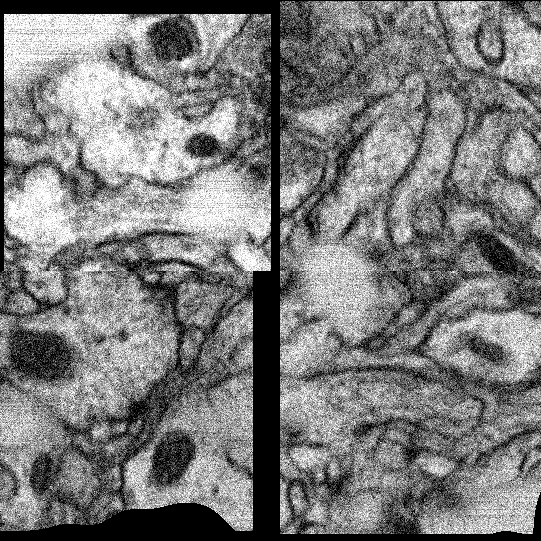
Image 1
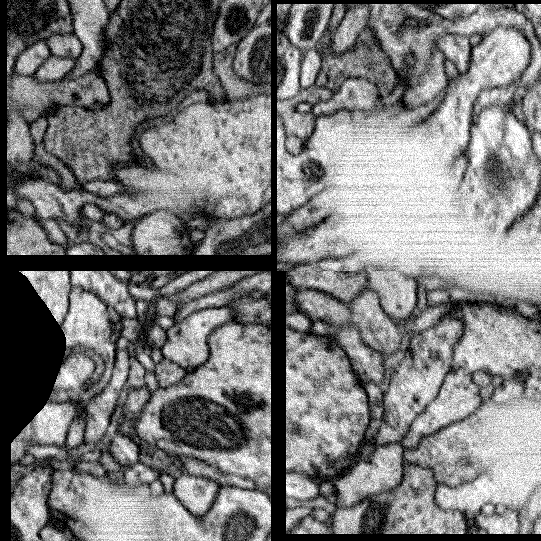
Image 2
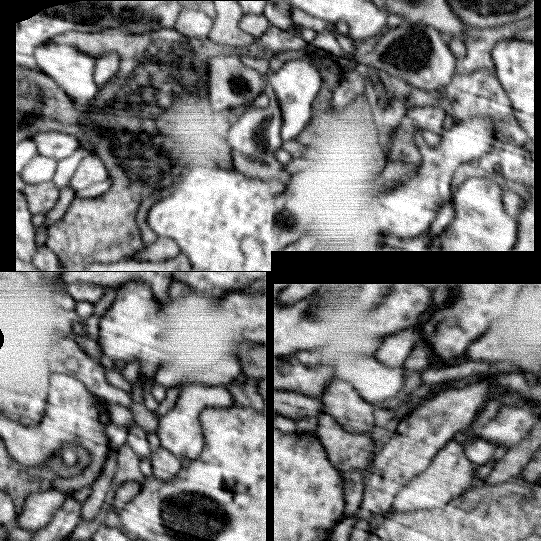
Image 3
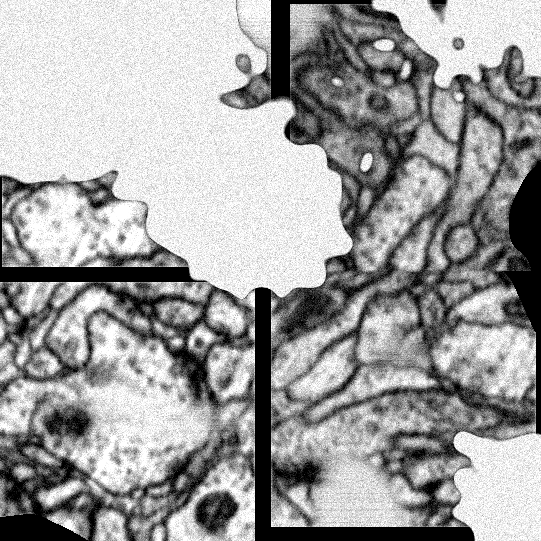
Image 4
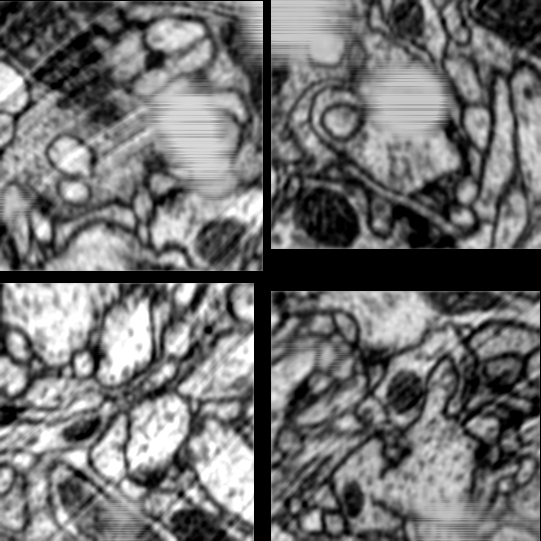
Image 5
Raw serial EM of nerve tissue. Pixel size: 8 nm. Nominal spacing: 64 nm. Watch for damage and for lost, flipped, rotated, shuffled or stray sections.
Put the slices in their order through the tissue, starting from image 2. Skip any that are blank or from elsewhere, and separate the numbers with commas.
2, 3, 1, 4, 5

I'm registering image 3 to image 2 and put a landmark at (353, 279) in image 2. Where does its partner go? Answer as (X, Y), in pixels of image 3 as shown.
(326, 377)

